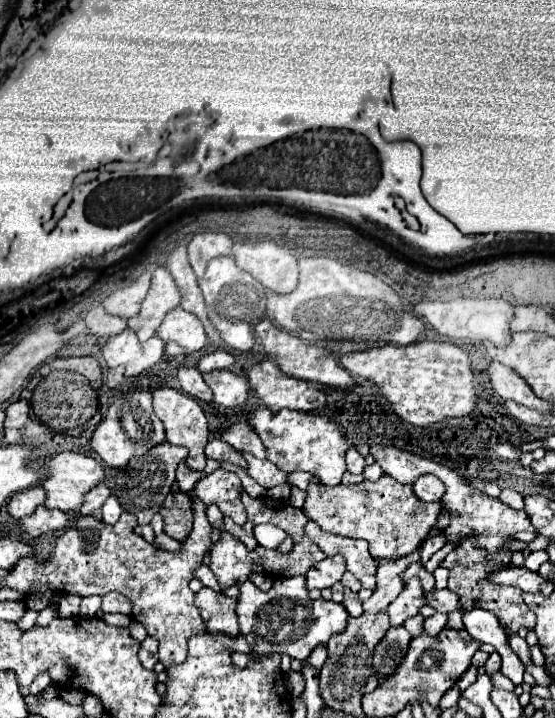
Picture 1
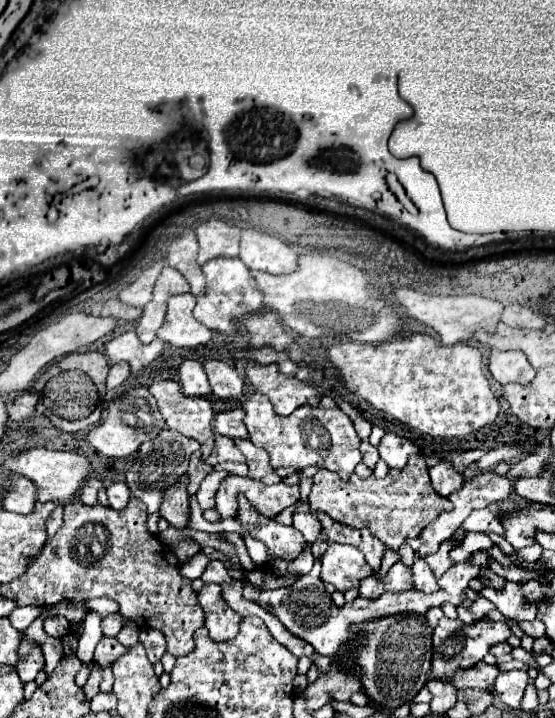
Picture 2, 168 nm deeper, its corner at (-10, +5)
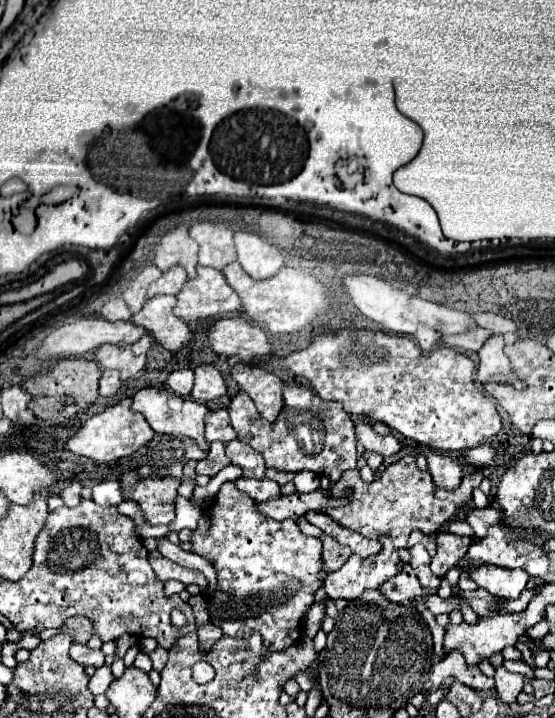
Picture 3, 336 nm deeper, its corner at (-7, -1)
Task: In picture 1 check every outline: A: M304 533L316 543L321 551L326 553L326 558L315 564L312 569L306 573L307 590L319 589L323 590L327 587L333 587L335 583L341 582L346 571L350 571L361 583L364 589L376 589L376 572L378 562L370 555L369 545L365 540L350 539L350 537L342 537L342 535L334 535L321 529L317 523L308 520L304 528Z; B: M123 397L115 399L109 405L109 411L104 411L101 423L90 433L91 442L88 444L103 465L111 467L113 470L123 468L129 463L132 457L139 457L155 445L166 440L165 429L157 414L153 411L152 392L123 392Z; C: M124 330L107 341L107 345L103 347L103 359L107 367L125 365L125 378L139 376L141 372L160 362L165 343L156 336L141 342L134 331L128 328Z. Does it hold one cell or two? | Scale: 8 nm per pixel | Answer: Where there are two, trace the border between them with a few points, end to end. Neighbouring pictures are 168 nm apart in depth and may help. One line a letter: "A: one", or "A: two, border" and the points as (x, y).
A: two, border (326, 557), (339, 554), (345, 560), (346, 570)
B: one
C: one

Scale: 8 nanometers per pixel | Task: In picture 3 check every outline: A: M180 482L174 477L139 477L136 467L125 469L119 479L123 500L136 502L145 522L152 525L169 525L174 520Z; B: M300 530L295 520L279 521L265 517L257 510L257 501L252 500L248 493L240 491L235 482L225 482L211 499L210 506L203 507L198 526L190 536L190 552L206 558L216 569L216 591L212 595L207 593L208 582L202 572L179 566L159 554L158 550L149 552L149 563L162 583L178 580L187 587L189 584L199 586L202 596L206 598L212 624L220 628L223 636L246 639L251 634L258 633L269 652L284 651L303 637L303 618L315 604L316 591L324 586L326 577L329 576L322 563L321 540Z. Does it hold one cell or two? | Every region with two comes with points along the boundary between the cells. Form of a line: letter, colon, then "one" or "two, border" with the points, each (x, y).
A: one
B: one

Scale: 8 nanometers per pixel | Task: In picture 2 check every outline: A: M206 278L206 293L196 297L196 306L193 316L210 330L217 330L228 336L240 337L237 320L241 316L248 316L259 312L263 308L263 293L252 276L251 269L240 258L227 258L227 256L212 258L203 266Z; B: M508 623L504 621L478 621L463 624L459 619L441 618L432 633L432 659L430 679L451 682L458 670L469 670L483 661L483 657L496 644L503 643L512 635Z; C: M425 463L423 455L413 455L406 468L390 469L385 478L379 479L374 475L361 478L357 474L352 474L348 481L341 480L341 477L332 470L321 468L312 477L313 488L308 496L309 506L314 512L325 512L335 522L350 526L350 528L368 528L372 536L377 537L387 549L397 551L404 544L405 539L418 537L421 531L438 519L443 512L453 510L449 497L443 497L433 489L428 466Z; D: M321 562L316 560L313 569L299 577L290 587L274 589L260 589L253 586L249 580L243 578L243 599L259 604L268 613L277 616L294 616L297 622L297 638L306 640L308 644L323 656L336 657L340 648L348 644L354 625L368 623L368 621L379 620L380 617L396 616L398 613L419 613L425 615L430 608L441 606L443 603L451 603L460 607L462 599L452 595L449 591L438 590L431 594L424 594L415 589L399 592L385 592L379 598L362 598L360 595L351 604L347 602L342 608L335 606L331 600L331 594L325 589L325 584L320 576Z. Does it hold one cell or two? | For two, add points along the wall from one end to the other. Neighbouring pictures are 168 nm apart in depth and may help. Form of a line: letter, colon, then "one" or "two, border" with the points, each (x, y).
A: one
B: one
C: one
D: one

